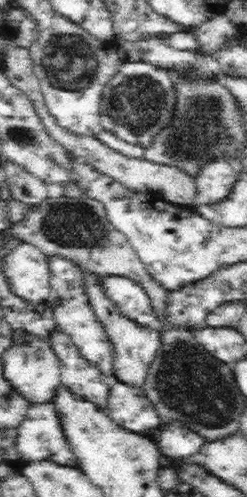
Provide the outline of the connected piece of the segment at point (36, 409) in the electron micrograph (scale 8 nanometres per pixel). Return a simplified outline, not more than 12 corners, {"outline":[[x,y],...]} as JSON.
{"outline":[[54,401],[31,403],[18,426],[26,462],[76,466]]}

